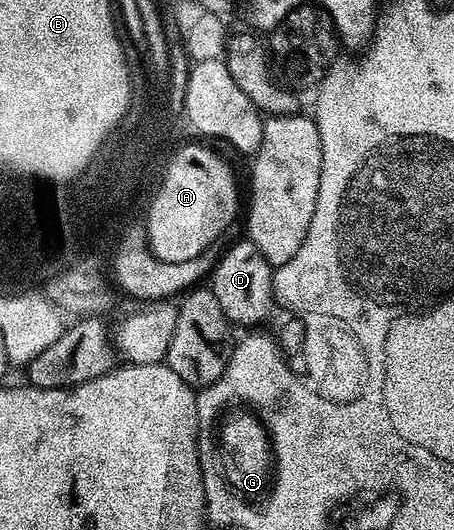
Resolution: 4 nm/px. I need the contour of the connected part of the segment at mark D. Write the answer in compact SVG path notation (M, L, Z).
M243 242L234 244L225 255L223 252L219 256L210 275L210 290L218 297L218 305L222 305L222 313L229 324L256 327L266 322L278 308L276 293L272 290L274 269L253 243Z

